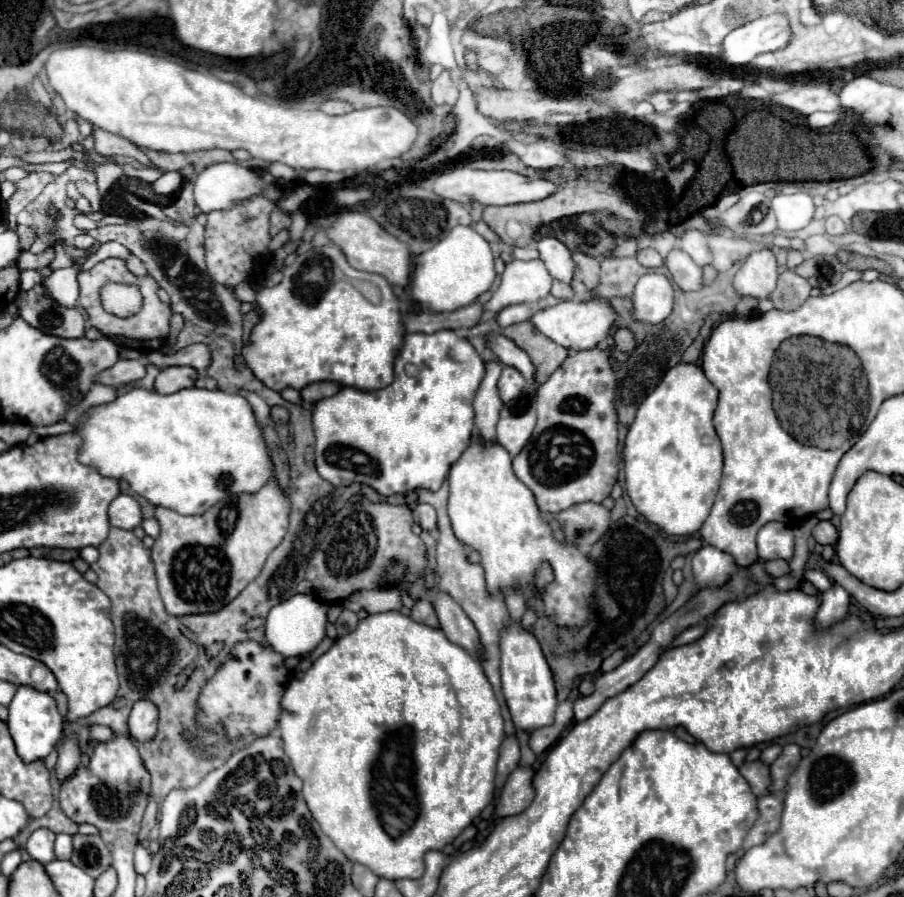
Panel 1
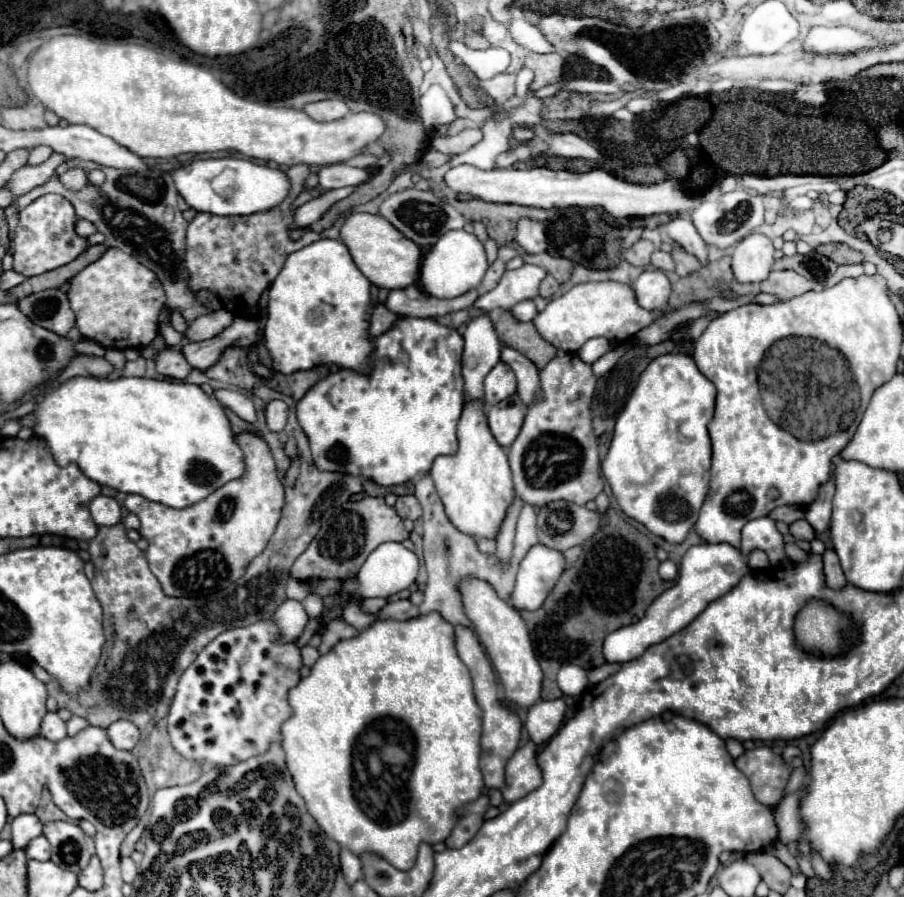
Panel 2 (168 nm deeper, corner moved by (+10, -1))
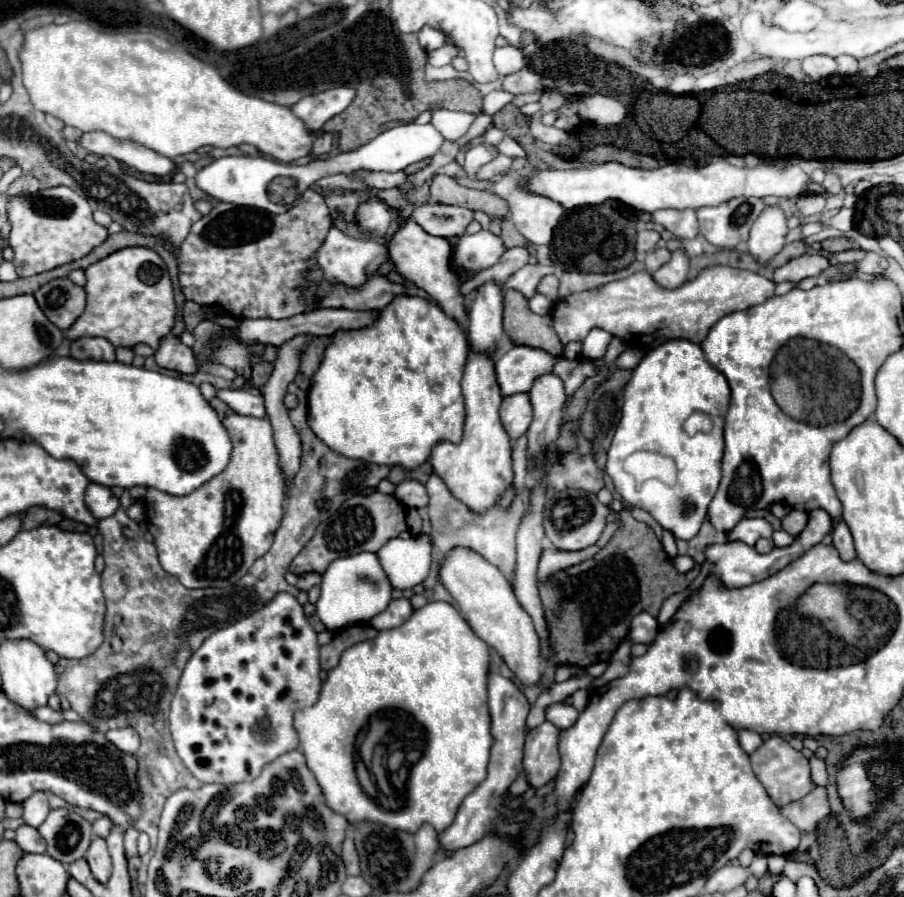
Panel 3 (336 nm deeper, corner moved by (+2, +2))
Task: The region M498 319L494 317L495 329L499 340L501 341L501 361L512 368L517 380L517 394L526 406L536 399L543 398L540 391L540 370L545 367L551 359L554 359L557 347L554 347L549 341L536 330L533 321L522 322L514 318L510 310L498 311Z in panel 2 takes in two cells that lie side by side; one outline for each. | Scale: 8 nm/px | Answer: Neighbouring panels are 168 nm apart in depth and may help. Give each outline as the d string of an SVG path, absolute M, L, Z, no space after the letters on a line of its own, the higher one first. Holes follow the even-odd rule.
M510 310L498 311L497 315L500 317L494 317L495 329L502 346L516 349L529 357L539 370L557 357L559 349L543 339L533 321L518 321Z
M502 346L501 361L512 368L517 380L517 394L526 406L543 398L540 391L540 370L529 357L510 347Z

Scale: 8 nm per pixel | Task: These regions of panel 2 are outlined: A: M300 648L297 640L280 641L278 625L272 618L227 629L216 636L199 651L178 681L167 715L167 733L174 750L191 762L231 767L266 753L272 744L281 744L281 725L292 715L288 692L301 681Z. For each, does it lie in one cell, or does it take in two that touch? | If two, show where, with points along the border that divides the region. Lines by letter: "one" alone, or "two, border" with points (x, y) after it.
A: one

